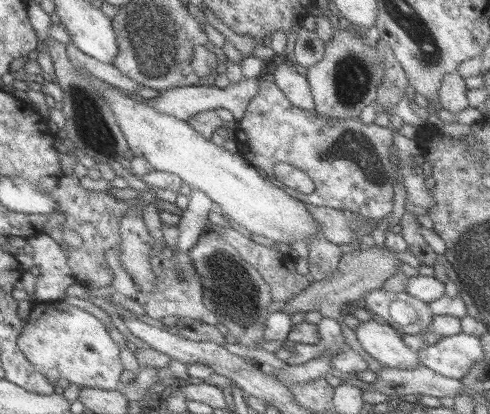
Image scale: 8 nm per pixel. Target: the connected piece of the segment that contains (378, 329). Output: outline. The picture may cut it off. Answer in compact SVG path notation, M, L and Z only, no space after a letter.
M373 318L361 322L354 332L361 348L384 367L407 370L418 365L417 354L405 346L402 335L390 325Z

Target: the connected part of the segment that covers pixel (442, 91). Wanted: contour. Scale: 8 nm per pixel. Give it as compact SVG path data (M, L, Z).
M456 72L443 76L440 85L437 87L436 102L441 104L441 108L447 110L450 115L450 121L457 120L456 114L460 110L467 108L467 99L465 99L465 83Z

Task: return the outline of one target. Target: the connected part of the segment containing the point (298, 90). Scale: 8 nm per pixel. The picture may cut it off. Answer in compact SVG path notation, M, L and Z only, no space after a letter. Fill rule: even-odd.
M283 62L273 70L271 76L273 76L273 82L277 85L277 88L292 105L303 110L313 110L314 104L308 82L302 71Z

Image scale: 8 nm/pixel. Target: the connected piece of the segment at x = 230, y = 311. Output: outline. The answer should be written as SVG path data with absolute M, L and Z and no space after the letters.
M201 231L195 245L189 250L189 261L202 285L202 303L227 329L227 338L240 347L259 348L257 342L263 333L272 296L270 288L261 280L255 268L241 259L231 246L227 246L213 232Z

